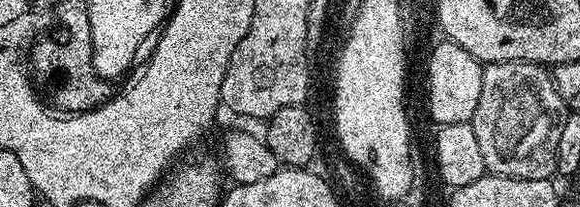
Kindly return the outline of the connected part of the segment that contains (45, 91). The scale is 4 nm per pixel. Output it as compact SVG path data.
M53 40L53 58L49 58L49 68L45 74L29 74L25 83L29 86L30 94L36 96L39 104L48 106L50 108L61 108L57 106L73 106L69 108L96 108L107 104L111 97L111 92L119 92L124 89L125 76L117 72L117 74L103 74L97 66L97 55L90 52L88 47L83 49L73 48L68 50L64 44Z

